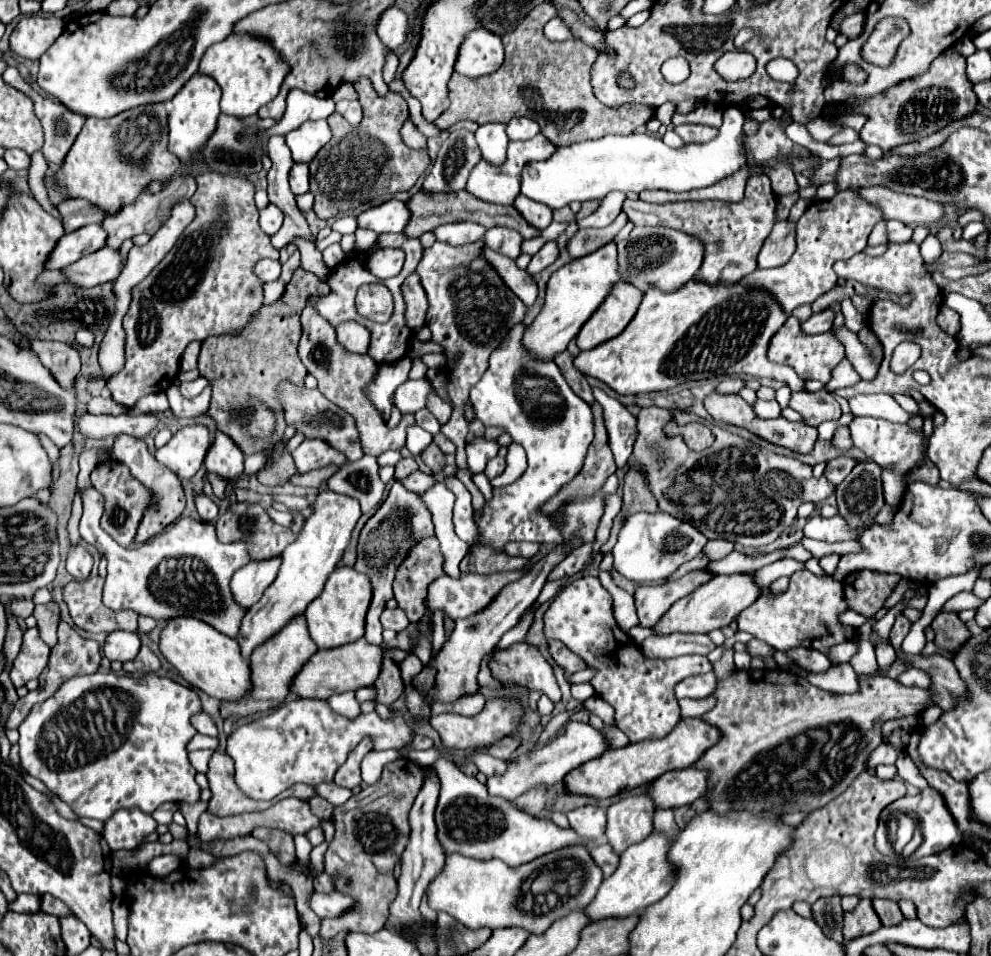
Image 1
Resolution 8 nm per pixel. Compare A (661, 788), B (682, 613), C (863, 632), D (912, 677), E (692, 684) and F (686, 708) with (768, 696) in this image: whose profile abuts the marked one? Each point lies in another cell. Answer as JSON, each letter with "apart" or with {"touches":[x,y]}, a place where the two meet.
{"A":{"touches":[701,768]},"B":"apart","C":{"touches":[867,677]},"D":{"touches":[910,685]},"E":{"touches":[714,687]},"F":{"touches":[712,707]}}

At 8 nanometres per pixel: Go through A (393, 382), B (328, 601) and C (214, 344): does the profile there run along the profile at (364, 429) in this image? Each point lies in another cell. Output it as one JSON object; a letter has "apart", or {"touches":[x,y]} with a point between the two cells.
{"A":{"touches":[370,399]},"B":"apart","C":{"touches":[300,337]}}

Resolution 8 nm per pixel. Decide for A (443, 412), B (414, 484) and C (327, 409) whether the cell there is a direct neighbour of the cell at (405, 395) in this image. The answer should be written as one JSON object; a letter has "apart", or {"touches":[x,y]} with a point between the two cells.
{"A":{"touches":[428,397]},"B":"apart","C":"apart"}

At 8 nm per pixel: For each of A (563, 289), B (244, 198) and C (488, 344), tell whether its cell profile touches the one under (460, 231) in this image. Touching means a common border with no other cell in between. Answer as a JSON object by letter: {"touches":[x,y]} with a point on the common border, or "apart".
{"A":"apart","B":"apart","C":{"touches":[458,245]}}

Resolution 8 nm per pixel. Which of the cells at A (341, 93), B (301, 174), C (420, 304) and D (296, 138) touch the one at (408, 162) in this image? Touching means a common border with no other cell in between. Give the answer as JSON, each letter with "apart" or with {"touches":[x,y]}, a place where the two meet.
{"A":{"touches":[356,91]},"B":{"touches":[309,177]},"C":"apart","D":{"touches":[326,143]}}

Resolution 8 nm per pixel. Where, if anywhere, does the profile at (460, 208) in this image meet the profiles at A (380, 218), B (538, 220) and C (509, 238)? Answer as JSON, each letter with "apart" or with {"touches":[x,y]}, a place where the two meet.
{"A":{"touches":[409,218]},"B":{"touches":[524,219]},"C":{"touches":[508,228]}}

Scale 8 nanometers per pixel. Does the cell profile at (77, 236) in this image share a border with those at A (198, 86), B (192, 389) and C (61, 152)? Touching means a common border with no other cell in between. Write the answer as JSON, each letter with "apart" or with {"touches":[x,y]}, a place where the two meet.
{"A":"apart","B":"apart","C":"apart"}

